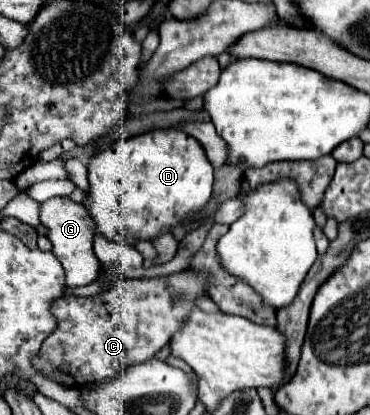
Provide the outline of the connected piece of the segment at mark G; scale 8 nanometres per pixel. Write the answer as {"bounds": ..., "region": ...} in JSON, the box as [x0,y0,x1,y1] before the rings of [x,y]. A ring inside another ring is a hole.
{"bounds":[40,197,100,287],"region":[[[54,197],[42,203],[40,211],[42,225],[48,227],[48,239],[52,241],[52,253],[62,263],[66,271],[66,287],[80,287],[92,283],[100,273],[100,261],[94,255],[92,249],[92,237],[94,237],[94,223],[90,213],[82,203],[74,203],[68,197]]]}

